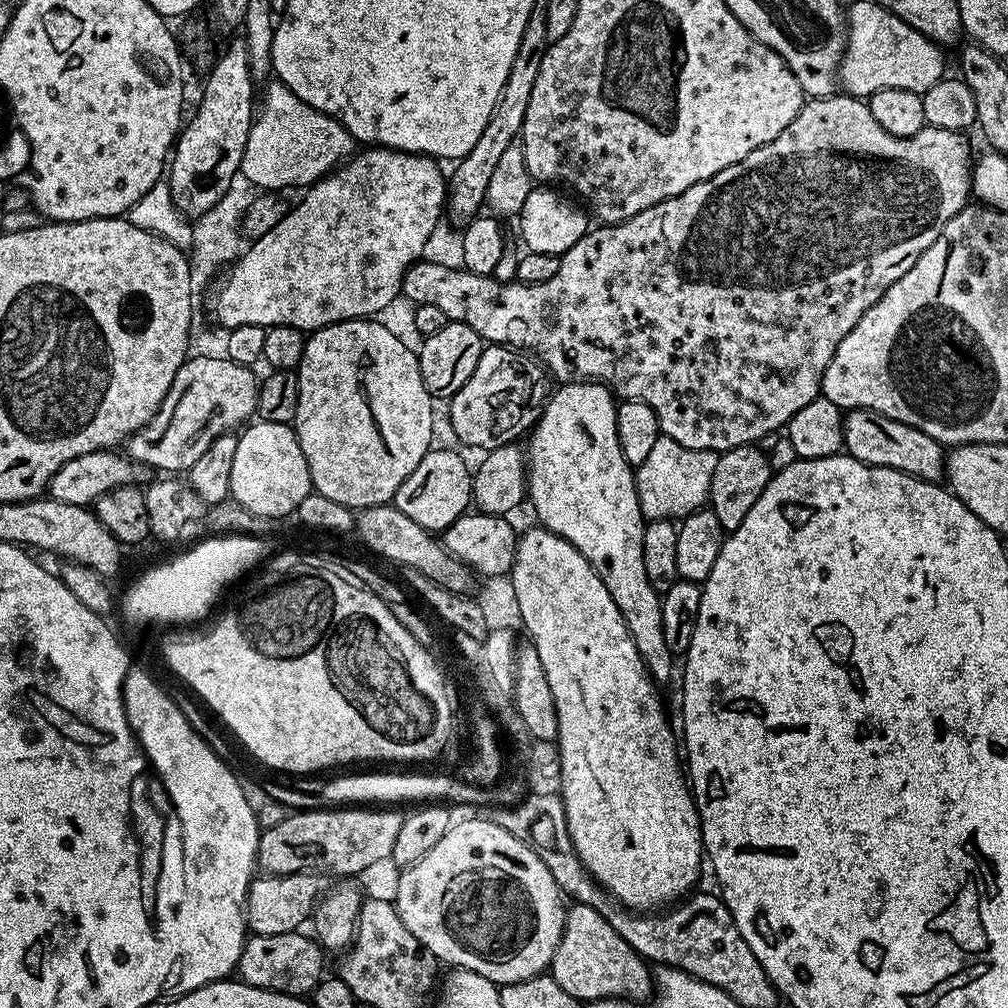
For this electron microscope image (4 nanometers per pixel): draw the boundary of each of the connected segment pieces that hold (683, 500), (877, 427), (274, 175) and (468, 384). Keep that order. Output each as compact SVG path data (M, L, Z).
M660 435L650 449L646 462L635 469L638 502L644 517L676 522L705 507L710 494L710 478L714 478L714 466L718 466L717 453L687 448L674 442L674 438Z
M865 408L851 409L844 417L844 448L847 455L864 464L873 464L879 468L893 468L920 480L940 482L946 476L946 448L930 434L922 434L906 422L886 418L877 412Z
M269 79L263 88L264 101L261 104L259 101L239 171L241 177L257 184L257 189L303 189L315 184L353 155L353 138L334 117L302 102L294 90L278 79Z
M488 346L478 358L478 366L474 366L474 374L466 378L466 382L447 401L448 424L452 432L468 448L484 448L491 450L503 444L519 441L520 435L527 433L540 419L540 413L546 403L544 392L543 367L531 355L507 346Z

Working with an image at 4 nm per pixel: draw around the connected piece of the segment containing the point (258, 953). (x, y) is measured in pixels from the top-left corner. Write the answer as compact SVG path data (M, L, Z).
M297 930L286 934L252 934L244 941L240 955L238 976L241 981L255 988L281 992L287 996L307 997L318 986L325 975L326 953L311 935L303 936Z

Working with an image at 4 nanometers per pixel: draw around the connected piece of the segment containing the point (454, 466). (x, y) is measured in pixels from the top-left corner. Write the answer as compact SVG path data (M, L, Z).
M433 447L414 466L414 474L398 486L394 497L394 506L406 514L406 518L418 522L428 532L433 534L443 533L458 519L465 515L472 504L472 474L473 469L456 452L448 448Z

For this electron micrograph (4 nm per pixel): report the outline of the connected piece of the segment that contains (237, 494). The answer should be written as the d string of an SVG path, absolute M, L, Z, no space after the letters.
M265 420L249 423L238 436L238 450L234 450L234 466L230 470L230 486L231 499L256 518L295 513L302 498L313 491L310 470L295 427Z

